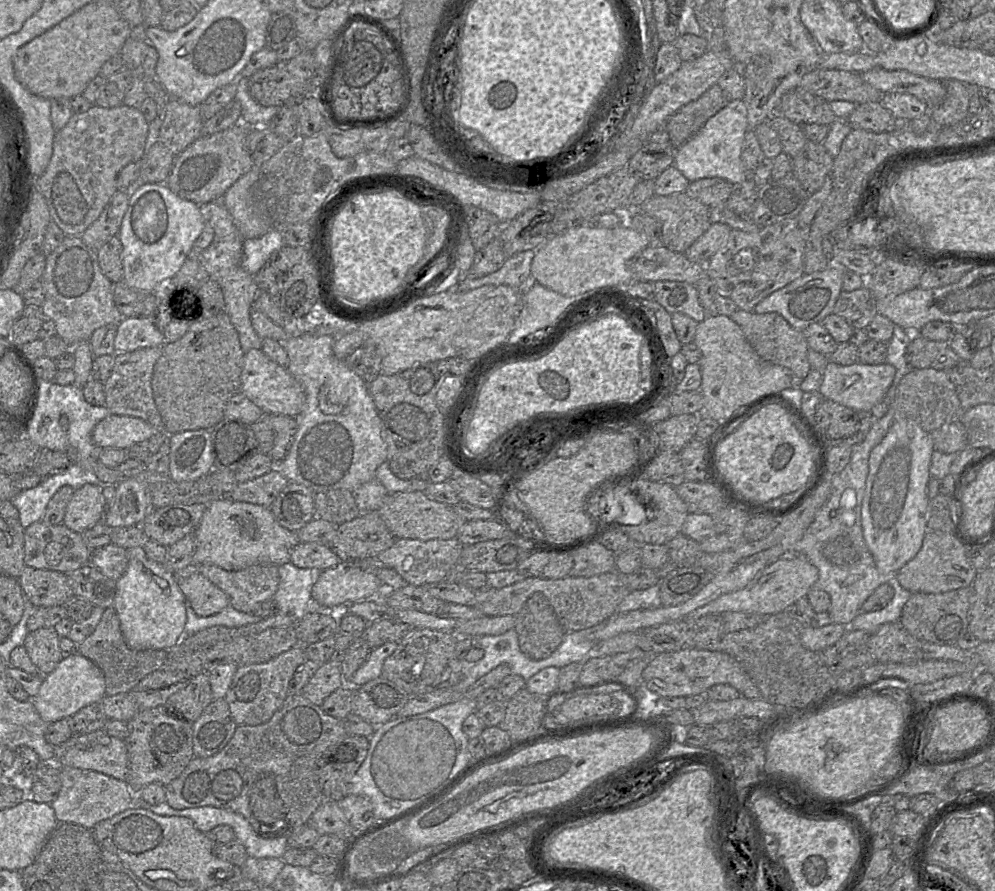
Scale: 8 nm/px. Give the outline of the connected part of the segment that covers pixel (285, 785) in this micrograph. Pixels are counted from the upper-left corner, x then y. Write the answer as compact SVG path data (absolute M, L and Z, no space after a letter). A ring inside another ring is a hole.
M302 693L288 695L267 722L256 726L238 725L221 751L210 757L193 757L182 773L165 785L165 802L177 810L197 807L230 810L247 819L257 833L288 836L291 831L308 824L313 813L324 803L325 798L320 788L319 759L346 736L341 719L326 714L322 707L311 703ZM262 773L274 775L276 793L270 811L252 813L249 808L249 791Z

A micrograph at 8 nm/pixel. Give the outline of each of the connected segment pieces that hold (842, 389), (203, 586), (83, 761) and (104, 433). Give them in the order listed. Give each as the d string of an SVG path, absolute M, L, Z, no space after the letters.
M829 361L823 370L819 392L824 399L832 400L855 411L870 412L872 407L886 396L895 372L895 367L887 363L867 365L857 362L849 366L843 366Z
M199 572L178 578L178 586L186 602L200 617L213 616L230 606L227 594Z
M104 730L73 734L67 741L54 746L54 749L55 760L61 766L93 770L127 782L128 756L125 740L110 736Z
M110 414L93 429L92 441L99 448L127 451L132 445L145 441L158 431L142 419Z

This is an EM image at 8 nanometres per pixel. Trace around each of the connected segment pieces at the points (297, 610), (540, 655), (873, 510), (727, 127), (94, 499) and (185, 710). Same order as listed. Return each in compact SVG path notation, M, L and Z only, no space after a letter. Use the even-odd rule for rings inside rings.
M292 563L278 566L279 586L273 600L277 604L277 613L301 619L312 608L312 586L323 570L317 568L298 568Z
M535 592L515 614L515 629L520 651L531 660L543 660L549 657L561 644L565 630L560 624L551 601L542 592Z
M896 419L883 440L870 453L861 526L875 565L884 575L895 575L922 547L928 532L927 484L934 451L930 433L910 419Z
M728 104L711 117L699 133L675 149L674 166L690 181L721 178L734 187L747 184L747 175L741 160L745 135L749 124L740 105Z
M86 484L74 491L66 507L63 524L82 534L101 522L104 513L102 486Z
M202 672L190 679L187 686L172 694L165 707L189 722L195 722L213 701L209 675Z

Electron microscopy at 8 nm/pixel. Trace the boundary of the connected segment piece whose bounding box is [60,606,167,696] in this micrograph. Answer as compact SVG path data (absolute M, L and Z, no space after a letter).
M107 608L95 630L80 644L73 642L68 636L60 638L62 658L79 653L92 661L103 673L105 679L105 693L113 696L128 693L138 683L159 667L167 658L167 650L133 650L128 647L120 629L120 621L115 608Z

